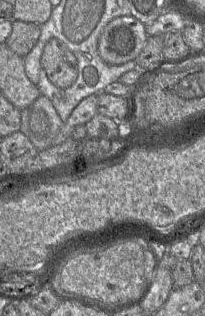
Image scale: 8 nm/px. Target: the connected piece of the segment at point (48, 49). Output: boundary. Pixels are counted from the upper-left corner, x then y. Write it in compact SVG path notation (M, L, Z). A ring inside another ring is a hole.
M56 38L45 44L40 64L50 82L60 89L69 88L77 79L78 63L75 55Z

